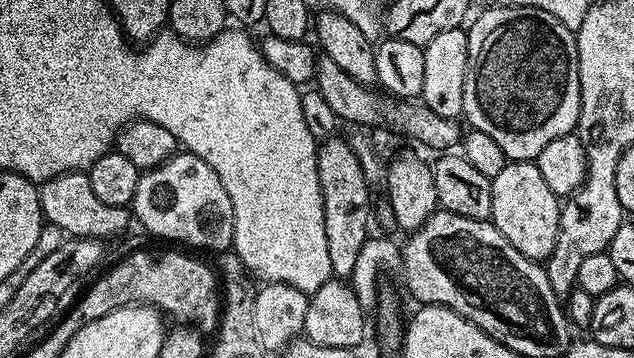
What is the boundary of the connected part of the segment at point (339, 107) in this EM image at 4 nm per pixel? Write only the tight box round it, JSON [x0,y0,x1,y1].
[315,58,463,153]

